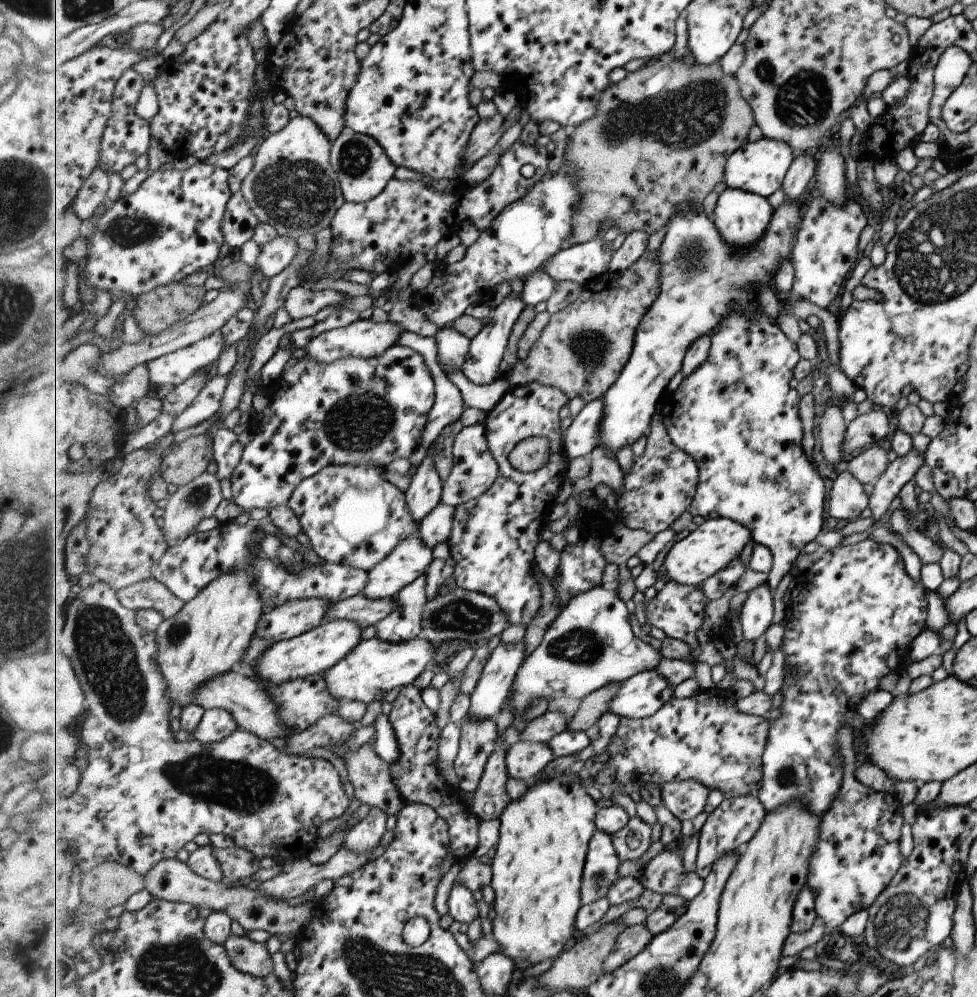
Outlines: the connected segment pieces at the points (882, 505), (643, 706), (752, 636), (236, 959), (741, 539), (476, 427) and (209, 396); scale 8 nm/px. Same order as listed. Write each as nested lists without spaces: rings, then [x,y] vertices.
[[[912,447],[905,456],[896,457],[887,464],[885,472],[881,472],[881,476],[877,476],[877,480],[873,482],[873,490],[868,495],[868,508],[872,518],[877,520],[883,516],[901,487],[913,478],[924,462],[923,452]]]
[[[657,670],[645,671],[621,684],[611,712],[621,718],[645,718],[657,714],[673,698],[675,686]]]
[[[766,581],[748,592],[749,596],[743,603],[741,611],[744,639],[751,642],[759,640],[773,624],[775,600],[773,600],[771,590],[772,588]]]
[[[245,933],[241,936],[231,934],[227,938],[226,948],[233,964],[241,972],[261,978],[267,978],[269,974],[273,974],[275,964],[265,943],[253,942]]]
[[[725,517],[706,519],[684,539],[673,543],[661,559],[669,580],[679,580],[679,584],[685,586],[700,586],[708,578],[719,574],[723,568],[729,568],[729,564],[735,560],[741,560],[740,554],[749,541],[755,542],[748,525]]]
[[[477,423],[467,426],[456,434],[453,440],[453,460],[454,465],[451,471],[451,476],[444,480],[444,491],[442,494],[443,504],[449,506],[461,506],[466,502],[471,502],[479,496],[483,496],[489,488],[499,478],[499,464],[489,448],[487,440],[487,428],[484,423]]]
[[[211,375],[197,400],[193,400],[193,404],[179,418],[174,420],[171,433],[185,430],[185,428],[193,428],[214,414],[218,414],[229,383],[230,380],[226,375]]]

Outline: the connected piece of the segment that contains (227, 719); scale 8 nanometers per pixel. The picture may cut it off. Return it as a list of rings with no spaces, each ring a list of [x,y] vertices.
[[[210,709],[205,712],[201,724],[197,726],[194,738],[204,744],[219,742],[239,728],[235,716],[228,710]]]

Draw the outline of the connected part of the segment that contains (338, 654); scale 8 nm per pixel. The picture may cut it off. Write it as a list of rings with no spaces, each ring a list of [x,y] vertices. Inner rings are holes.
[[[326,620],[320,627],[305,632],[301,636],[276,642],[261,656],[261,680],[267,684],[287,684],[289,680],[307,678],[307,676],[321,675],[341,660],[347,658],[355,648],[363,643],[361,633],[365,628],[355,620]]]

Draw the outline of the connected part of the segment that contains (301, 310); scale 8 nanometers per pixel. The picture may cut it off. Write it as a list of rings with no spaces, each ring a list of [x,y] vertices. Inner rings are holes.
[[[299,285],[288,294],[285,308],[290,313],[291,319],[297,320],[305,316],[315,316],[323,308],[337,306],[345,299],[343,292],[332,289],[315,291],[305,285]]]

